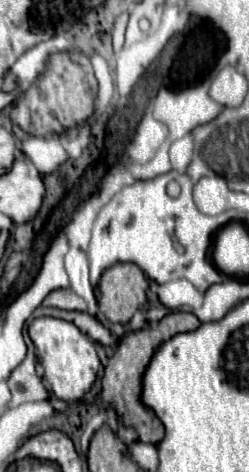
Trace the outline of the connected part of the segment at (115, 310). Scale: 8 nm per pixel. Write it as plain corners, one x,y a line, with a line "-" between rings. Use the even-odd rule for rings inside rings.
136,264
106,270
98,286
98,306
110,322
128,324
136,310
148,304
148,278

